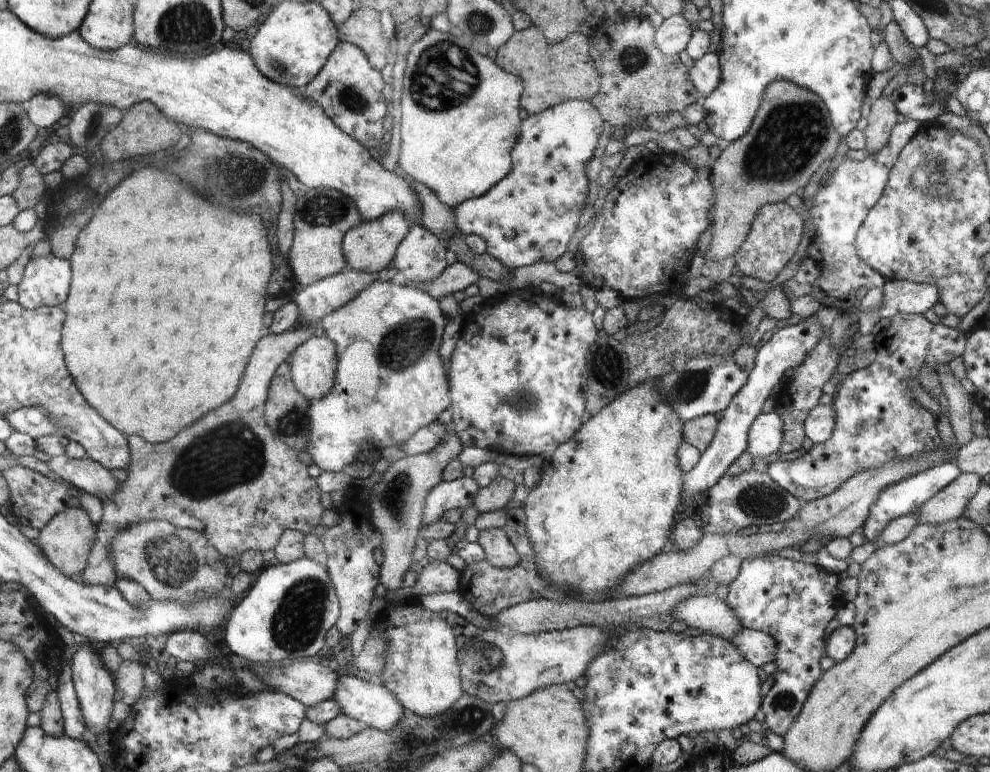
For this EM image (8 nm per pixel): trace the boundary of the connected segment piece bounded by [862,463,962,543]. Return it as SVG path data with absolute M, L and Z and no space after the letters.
M940 463L916 473L914 476L908 476L908 478L904 478L900 482L890 484L890 486L882 490L881 496L874 501L869 518L866 519L862 526L864 542L876 542L890 521L894 521L898 517L915 514L930 498L936 496L942 489L952 484L953 481L956 481L961 473L960 467L955 463Z

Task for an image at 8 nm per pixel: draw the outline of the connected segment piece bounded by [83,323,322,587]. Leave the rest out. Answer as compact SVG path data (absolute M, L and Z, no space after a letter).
M299 323L282 334L268 332L254 350L238 394L218 410L210 412L183 430L176 438L158 444L142 436L129 437L133 451L129 477L122 483L122 490L118 490L114 498L109 501L101 500L103 519L98 524L97 544L94 545L88 568L84 570L84 583L109 587L118 584L119 574L112 558L114 541L130 526L146 520L168 520L174 526L202 531L222 554L231 558L248 552L249 549L256 549L261 553L274 550L289 529L299 530L306 535L306 532L310 532L320 522L322 506L316 480L310 478L308 468L298 459L297 452L274 436L264 418L268 386L276 374L276 369L298 347L314 336L314 327Z

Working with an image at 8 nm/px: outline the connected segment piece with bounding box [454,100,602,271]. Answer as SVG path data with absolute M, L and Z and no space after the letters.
M570 100L551 106L544 113L528 115L522 122L521 136L510 152L512 170L486 194L462 202L454 208L458 232L462 236L481 236L487 244L487 253L509 271L535 262L554 262L564 256L572 234L579 228L578 220L588 196L588 177L584 170L586 164L592 160L600 134L601 111L587 100Z

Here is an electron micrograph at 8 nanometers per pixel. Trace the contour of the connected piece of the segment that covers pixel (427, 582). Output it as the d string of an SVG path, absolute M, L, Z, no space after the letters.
M432 561L419 574L414 585L414 594L434 595L452 592L461 584L458 578L461 578L461 573L456 572L451 565Z

